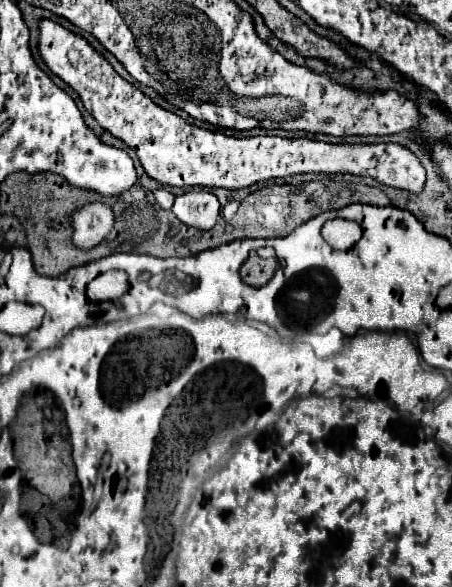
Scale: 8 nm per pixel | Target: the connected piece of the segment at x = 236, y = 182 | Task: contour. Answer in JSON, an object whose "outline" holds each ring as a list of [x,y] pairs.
{"outline":[[[39,20],[39,54],[47,68],[67,82],[81,98],[85,110],[99,126],[135,150],[145,172],[163,186],[207,186],[237,190],[271,178],[287,178],[307,172],[371,176],[381,184],[419,192],[425,184],[425,168],[419,158],[399,144],[327,144],[307,138],[255,136],[233,138],[187,124],[173,112],[157,106],[127,80],[81,36],[53,20]]]}

